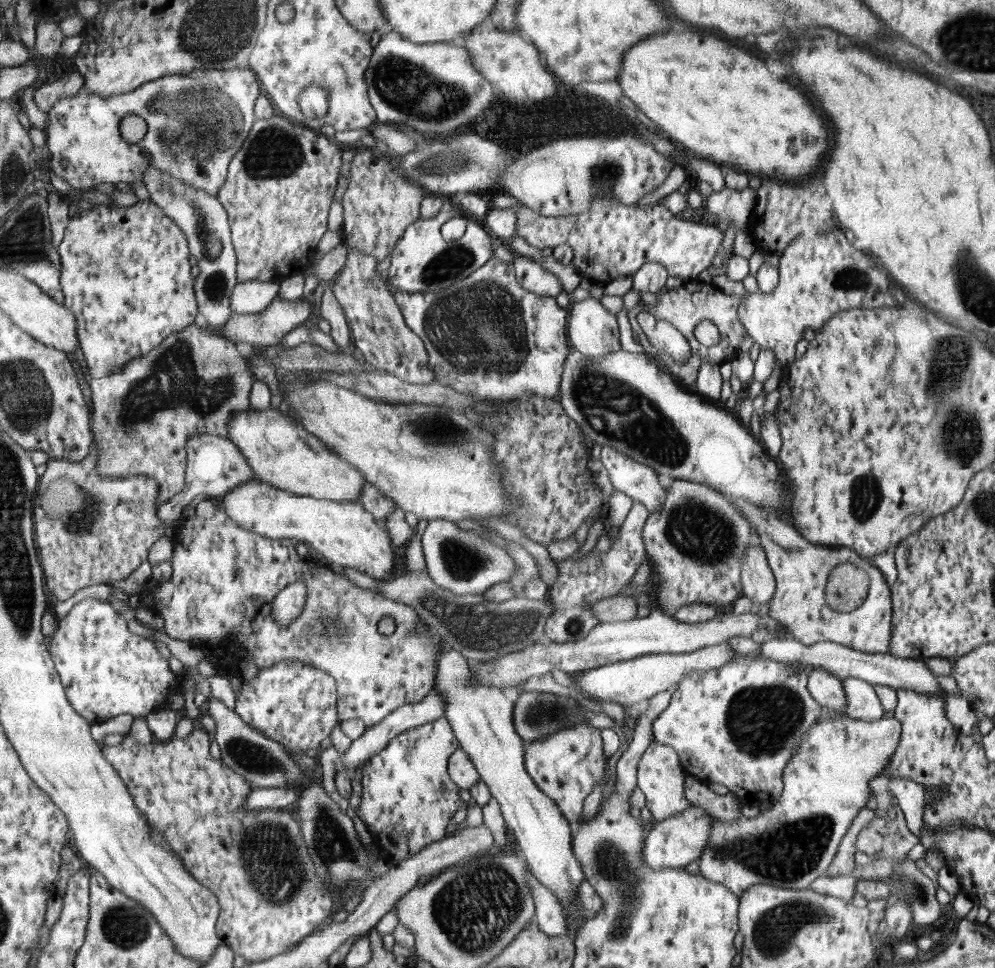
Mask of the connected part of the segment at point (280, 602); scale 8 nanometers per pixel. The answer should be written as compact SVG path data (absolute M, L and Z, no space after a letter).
M296 581L284 587L274 600L274 619L280 626L294 622L307 604L308 589L304 581Z

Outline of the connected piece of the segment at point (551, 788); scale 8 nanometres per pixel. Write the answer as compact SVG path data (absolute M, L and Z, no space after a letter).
M574 725L532 742L527 750L526 767L535 784L555 801L570 821L572 829L582 814L582 802L602 780L606 758L602 754L600 729L591 725Z

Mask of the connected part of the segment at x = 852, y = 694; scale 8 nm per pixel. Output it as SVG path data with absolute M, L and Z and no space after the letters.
M846 678L843 680L846 695L845 715L862 721L876 721L882 719L885 711L878 695L868 682Z

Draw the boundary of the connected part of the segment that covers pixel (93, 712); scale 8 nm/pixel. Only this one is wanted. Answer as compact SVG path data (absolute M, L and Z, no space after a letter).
M85 598L76 606L73 606L68 611L68 614L58 622L58 628L48 642L48 648L50 649L51 656L55 659L55 668L59 672L59 677L62 678L63 684L67 685L67 700L71 702L71 706L75 709L76 713L82 717L86 717L88 720L91 720L92 724L115 718L121 714L129 714L135 719L138 717L146 717L157 711L164 711L166 710L166 700L170 698L170 695L180 693L176 692L176 690L178 690L178 686L176 686L176 674L170 670L168 662L166 662L166 660L162 658L162 654L156 650L154 642L150 642L150 640L142 638L142 636L136 636L136 634L128 632L128 628L126 628L126 620L120 616L120 612L118 612L118 610L114 610L114 608L110 606L110 603L104 600Z

